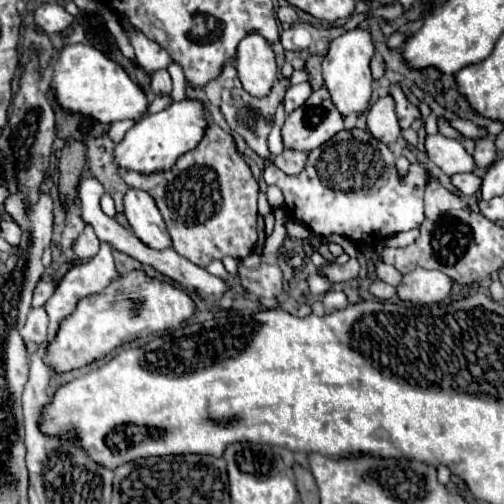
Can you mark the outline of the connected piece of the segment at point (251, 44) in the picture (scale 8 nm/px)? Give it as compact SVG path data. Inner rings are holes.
M249 34L237 48L237 72L243 88L257 98L269 94L277 80L275 54L269 42L259 34Z

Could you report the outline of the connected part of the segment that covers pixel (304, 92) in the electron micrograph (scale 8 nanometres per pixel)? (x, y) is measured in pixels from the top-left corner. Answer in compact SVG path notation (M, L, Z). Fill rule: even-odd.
M303 82L303 84L295 84L295 86L289 86L287 92L285 92L285 112L293 112L295 108L303 106L303 102L311 96L311 84L309 82Z

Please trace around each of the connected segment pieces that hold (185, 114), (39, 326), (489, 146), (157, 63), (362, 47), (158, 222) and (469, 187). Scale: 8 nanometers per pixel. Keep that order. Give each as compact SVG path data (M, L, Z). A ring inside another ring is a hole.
M189 98L183 102L173 102L165 110L137 120L135 126L125 134L125 138L115 146L113 160L119 168L135 170L141 174L169 170L181 154L193 150L201 142L207 122L209 118L203 114L201 102L189 100Z
M35 308L29 312L25 326L21 328L21 338L25 342L41 344L47 336L47 314L43 308Z
M481 138L477 144L475 144L475 164L477 168L481 170L487 170L495 160L497 160L497 148L493 144L491 138Z
M123 26L123 28L125 28L125 34L129 36L129 40L131 40L133 48L135 48L137 64L149 76L153 72L157 72L157 70L167 70L167 66L171 64L171 58L157 42L151 42L149 38L143 38L143 34L139 34L137 30L131 30L129 26Z
M355 28L345 32L343 36L335 38L331 42L331 48L327 52L327 56L323 58L323 80L325 80L325 88L331 94L331 100L335 104L335 108L341 112L343 118L347 118L349 114L363 114L369 108L369 100L371 100L371 92L373 92L373 78L371 78L371 70L369 70L369 62L373 58L375 50L373 50L373 42L371 42L371 34L367 30Z
M131 188L125 194L125 216L135 236L145 246L153 250L171 248L171 236L167 232L167 226L159 214L159 208L155 206L155 200L147 192Z
M455 174L455 176L451 176L451 184L461 192L461 194L465 194L465 196L471 196L471 194L475 194L477 190L479 190L479 186L481 186L481 178L477 176L477 174Z

